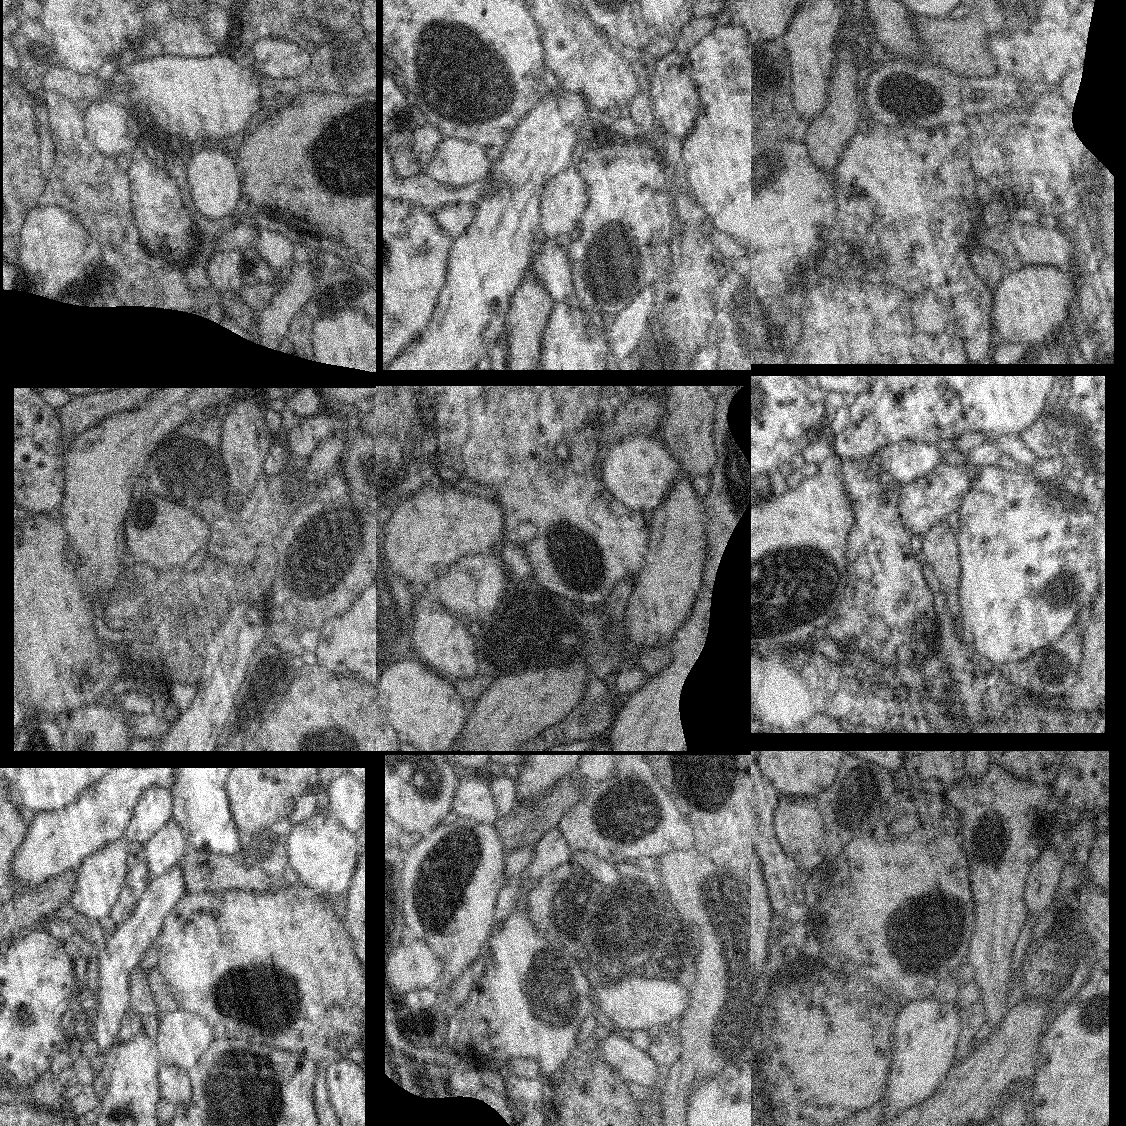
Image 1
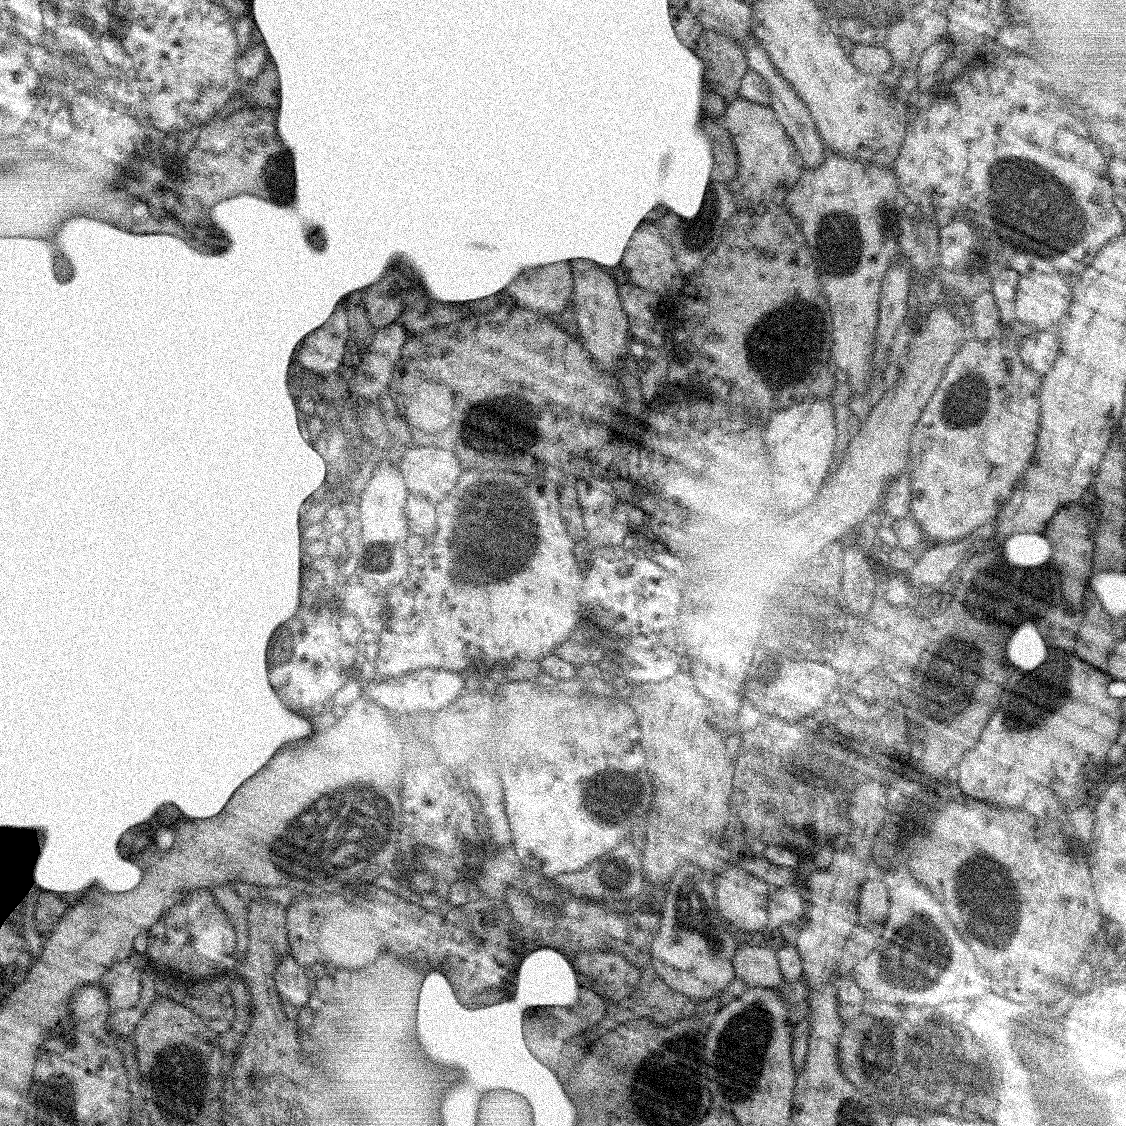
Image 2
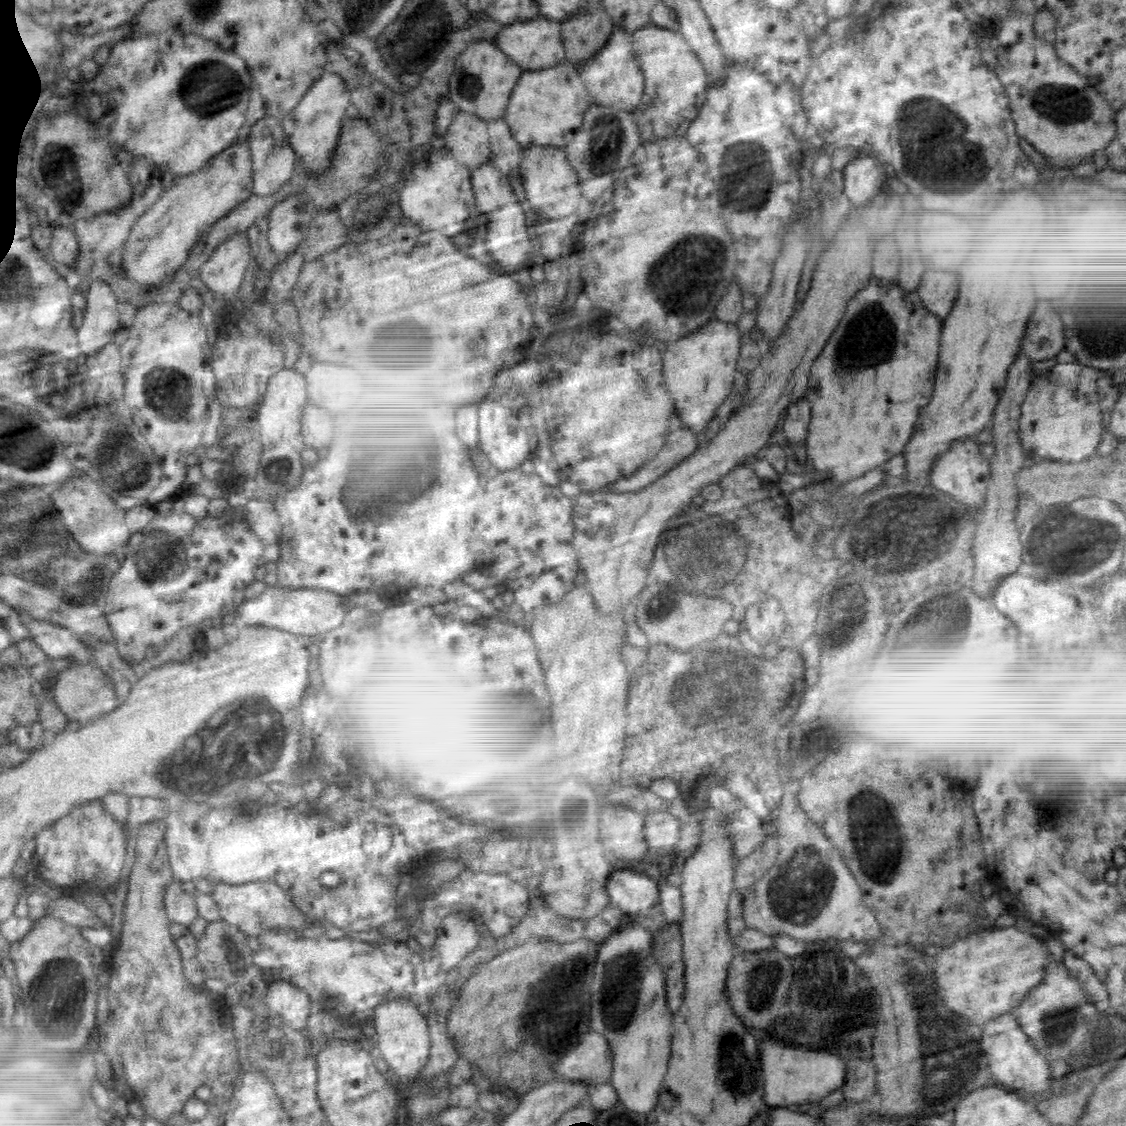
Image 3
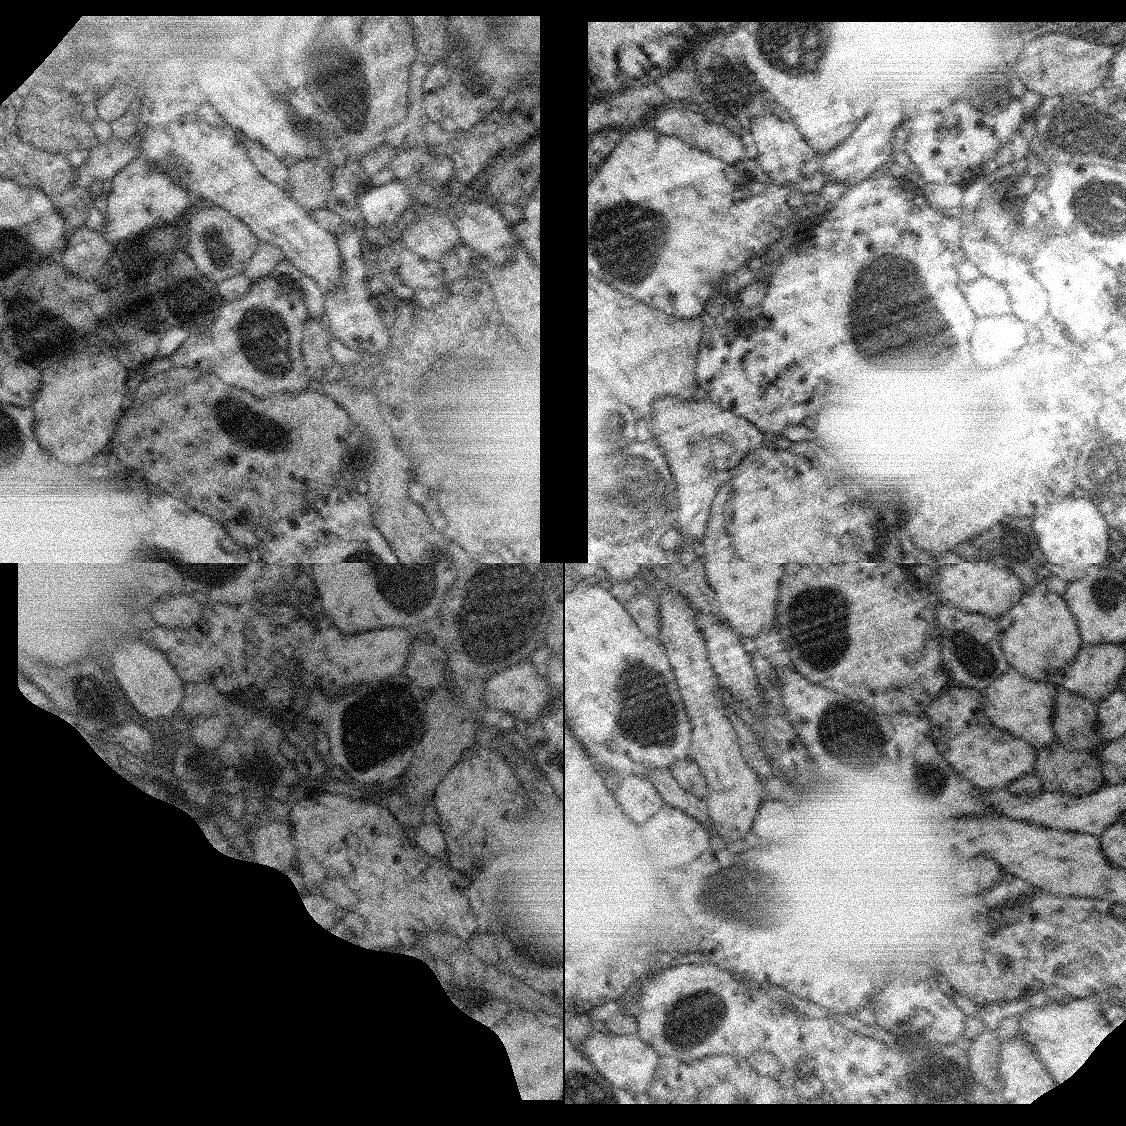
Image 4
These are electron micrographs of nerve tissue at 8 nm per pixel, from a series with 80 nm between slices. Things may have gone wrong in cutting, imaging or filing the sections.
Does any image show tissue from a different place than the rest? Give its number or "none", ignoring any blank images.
none

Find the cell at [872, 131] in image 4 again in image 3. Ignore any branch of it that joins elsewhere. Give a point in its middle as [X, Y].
[309, 612]

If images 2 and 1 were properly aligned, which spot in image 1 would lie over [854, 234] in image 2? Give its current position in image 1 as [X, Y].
[1005, 835]

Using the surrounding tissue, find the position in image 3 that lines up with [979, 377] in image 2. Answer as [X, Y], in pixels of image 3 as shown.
[882, 312]

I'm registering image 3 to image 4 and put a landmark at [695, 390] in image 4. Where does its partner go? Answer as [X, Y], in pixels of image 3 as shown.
[578, 573]

